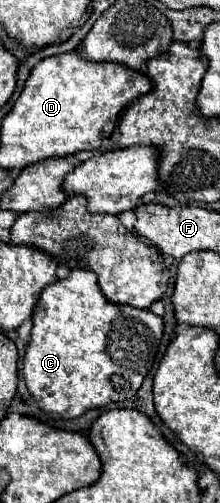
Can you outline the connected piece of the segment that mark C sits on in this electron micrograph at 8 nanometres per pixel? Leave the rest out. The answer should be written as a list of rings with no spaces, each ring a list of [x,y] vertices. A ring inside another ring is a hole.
[[[77,268],[71,270],[67,278],[57,280],[55,284],[45,288],[35,306],[31,340],[27,344],[27,354],[23,358],[23,380],[31,396],[37,400],[39,408],[45,410],[51,418],[77,418],[85,410],[133,398],[145,378],[145,368],[139,366],[139,362],[147,362],[151,354],[149,350],[157,348],[157,344],[161,344],[161,338],[161,316],[153,314],[149,308],[141,310],[129,304],[109,302],[101,294],[95,272]]]

